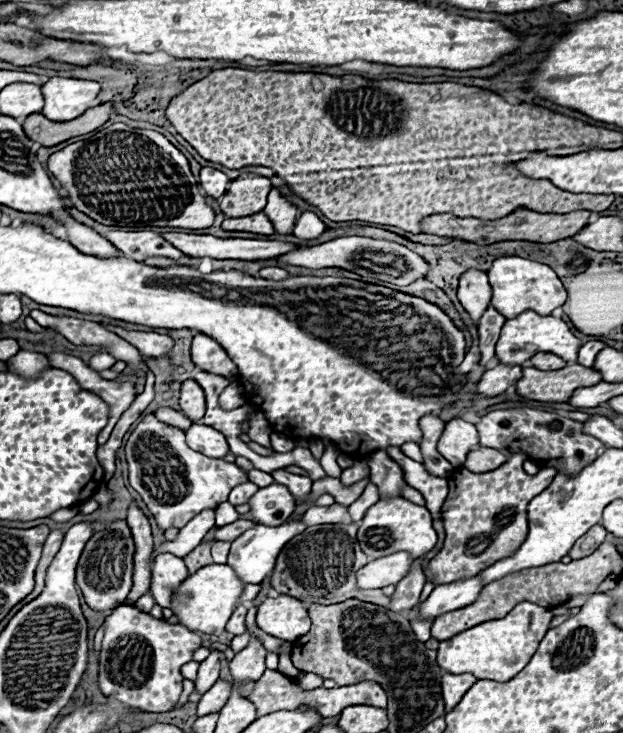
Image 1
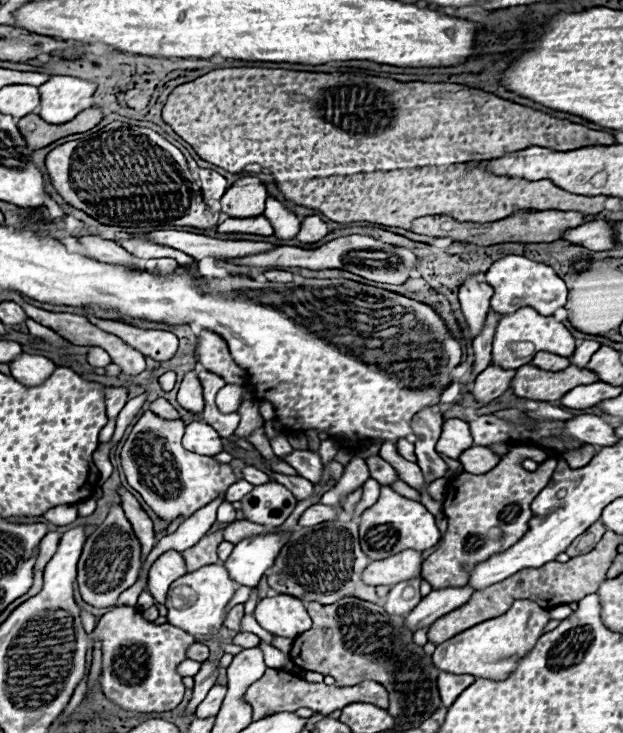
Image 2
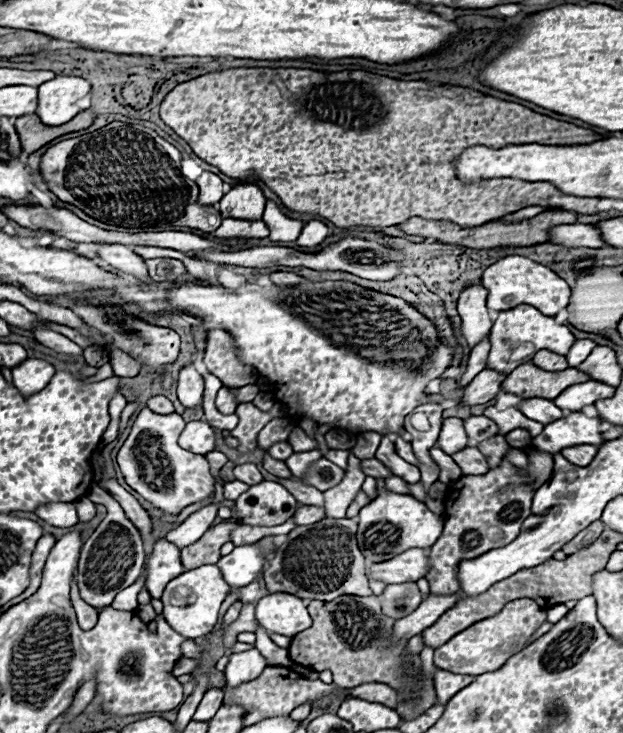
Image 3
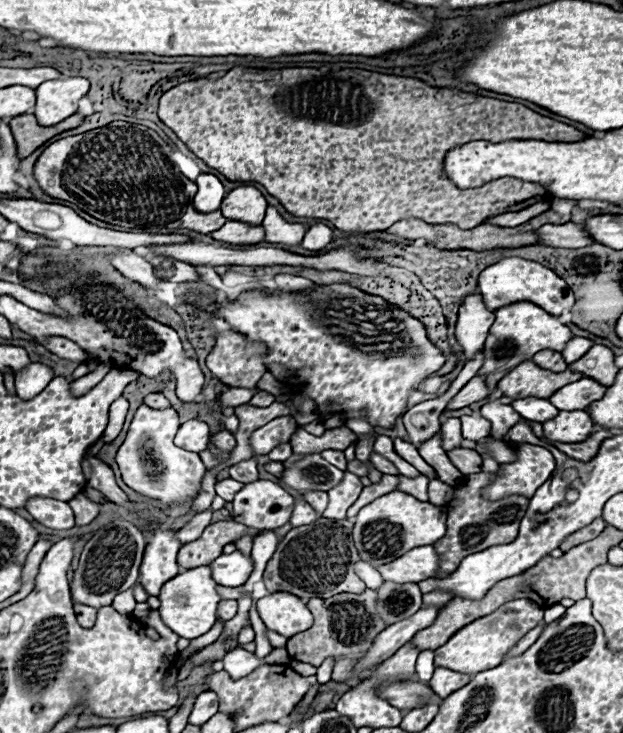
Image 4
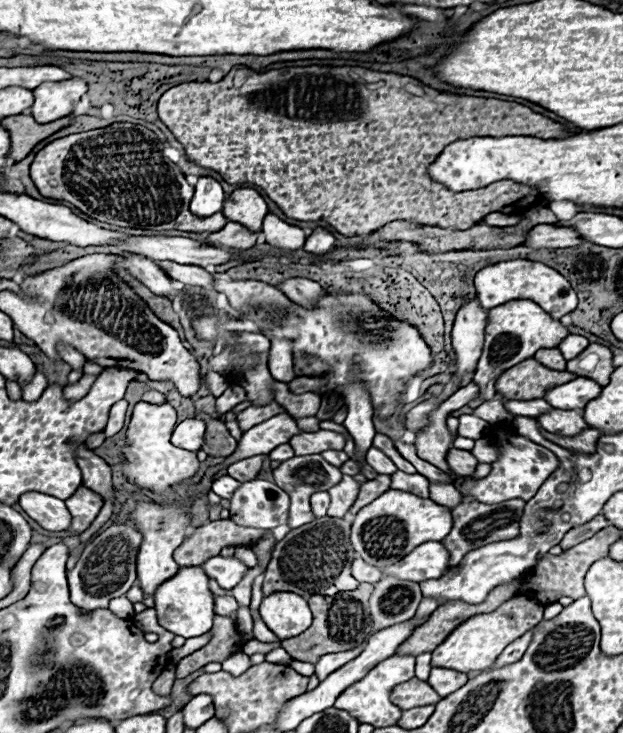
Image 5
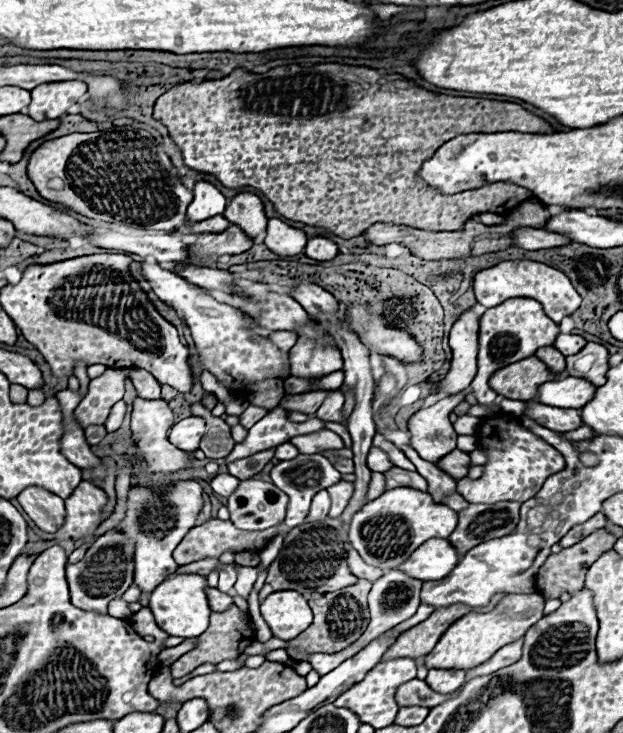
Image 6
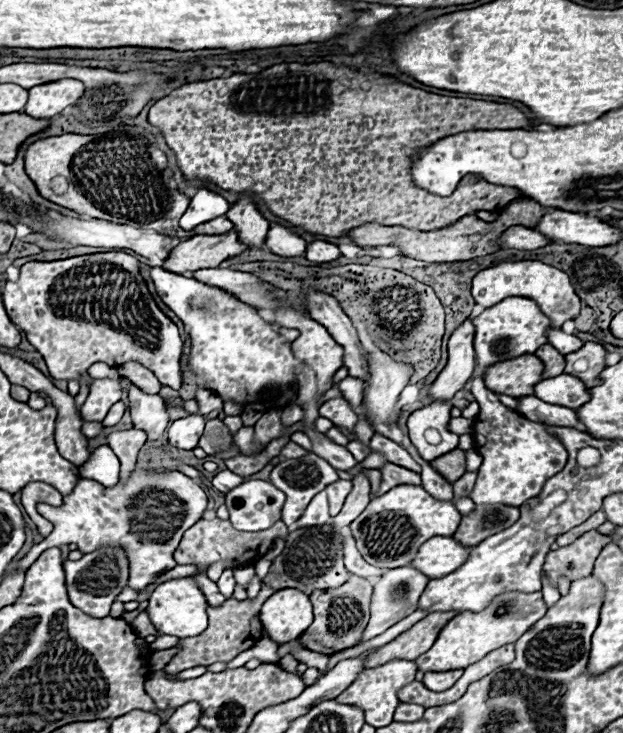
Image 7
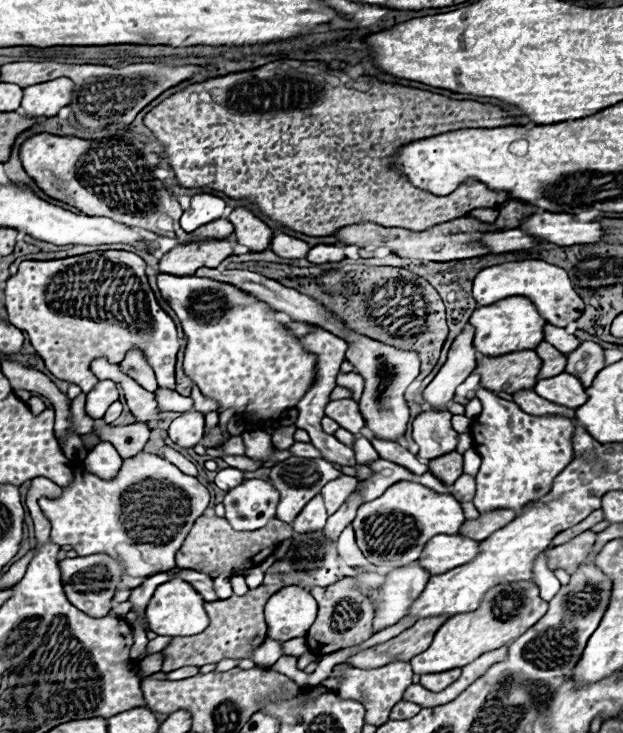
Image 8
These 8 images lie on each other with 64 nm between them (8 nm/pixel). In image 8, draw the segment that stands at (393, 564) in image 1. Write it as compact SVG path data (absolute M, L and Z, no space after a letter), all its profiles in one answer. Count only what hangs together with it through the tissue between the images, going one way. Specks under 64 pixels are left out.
M438 534L432 542L426 544L418 562L430 572L440 574L460 564L468 564L478 554L478 540L472 540L462 534Z

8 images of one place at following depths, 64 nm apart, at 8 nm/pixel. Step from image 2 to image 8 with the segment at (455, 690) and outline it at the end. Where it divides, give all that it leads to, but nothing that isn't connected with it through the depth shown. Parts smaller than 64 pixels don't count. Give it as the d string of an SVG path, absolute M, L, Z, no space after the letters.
M454 668L454 670L448 670L448 672L438 672L438 674L426 674L420 678L420 684L432 692L440 692L444 690L448 684L452 684L454 680L458 680L460 676L460 668Z

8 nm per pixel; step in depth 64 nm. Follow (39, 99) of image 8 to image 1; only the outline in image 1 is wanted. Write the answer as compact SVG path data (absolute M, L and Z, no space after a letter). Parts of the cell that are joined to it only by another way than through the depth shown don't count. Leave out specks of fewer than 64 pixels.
M54 76L46 84L42 84L44 108L40 110L40 114L44 114L52 122L74 120L90 108L90 102L98 92L98 82Z

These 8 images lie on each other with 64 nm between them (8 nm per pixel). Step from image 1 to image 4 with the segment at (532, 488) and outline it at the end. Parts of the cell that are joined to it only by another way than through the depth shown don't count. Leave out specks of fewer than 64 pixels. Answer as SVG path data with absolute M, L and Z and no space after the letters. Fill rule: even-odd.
M482 472L470 474L456 488L456 498L452 502L460 502L460 504L456 508L448 510L448 532L444 538L440 538L434 544L436 552L442 556L436 578L444 578L446 574L452 574L464 556L468 556L472 552L480 552L480 548L488 548L492 544L512 542L518 536L518 526L526 514L528 500L524 500L524 496L512 496L512 498L500 500L500 502L480 500L478 492L480 492L482 484L488 484L488 480L492 480L492 476L494 474L482 474ZM430 592L428 596L424 596L422 606L442 606L450 600L452 600L452 596L448 596L448 592Z

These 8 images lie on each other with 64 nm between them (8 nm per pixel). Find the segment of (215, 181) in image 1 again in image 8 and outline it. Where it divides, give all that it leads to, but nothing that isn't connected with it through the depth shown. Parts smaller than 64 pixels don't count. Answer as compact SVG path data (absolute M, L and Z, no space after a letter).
M196 194L196 196L192 196L190 208L182 214L180 226L186 232L194 232L204 224L210 224L210 222L222 218L224 208L226 208L226 202L222 198L212 196L212 194Z

